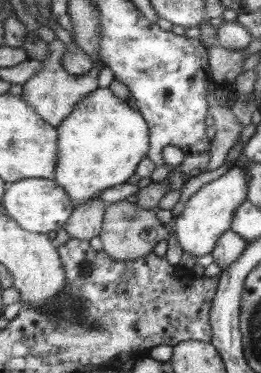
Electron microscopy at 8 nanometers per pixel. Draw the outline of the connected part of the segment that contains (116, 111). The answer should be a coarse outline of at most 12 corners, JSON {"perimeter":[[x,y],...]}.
{"perimeter":[[105,87],[56,126],[75,206],[124,185],[149,124]]}

